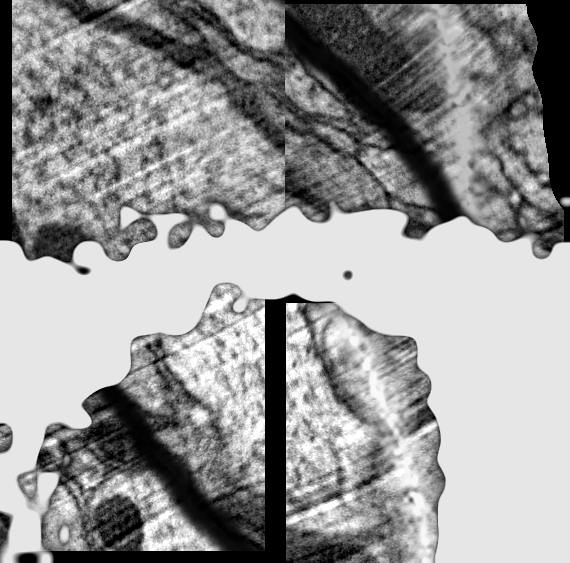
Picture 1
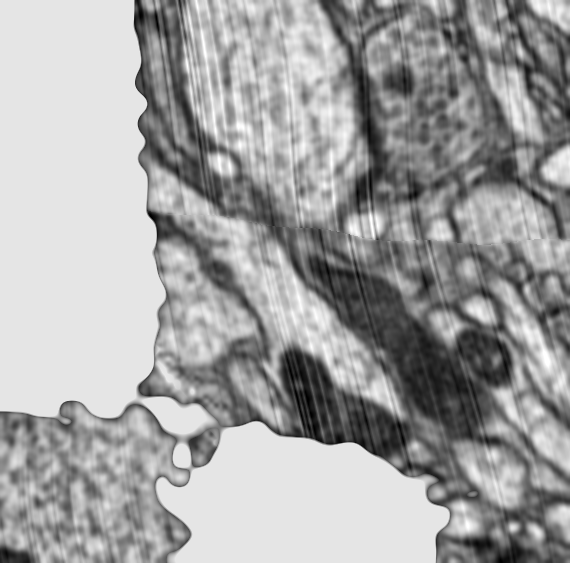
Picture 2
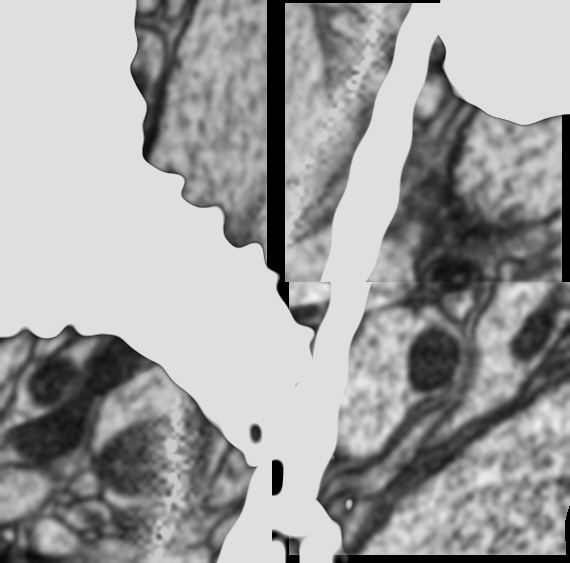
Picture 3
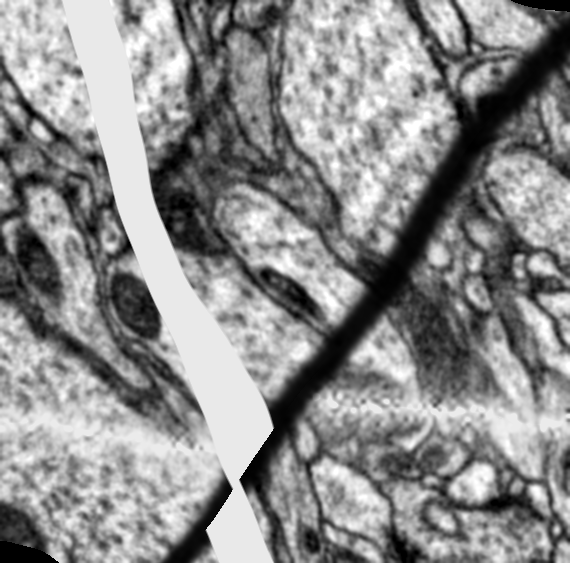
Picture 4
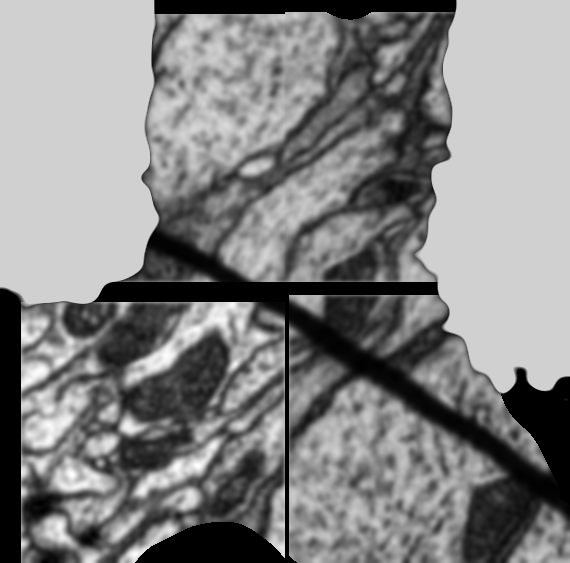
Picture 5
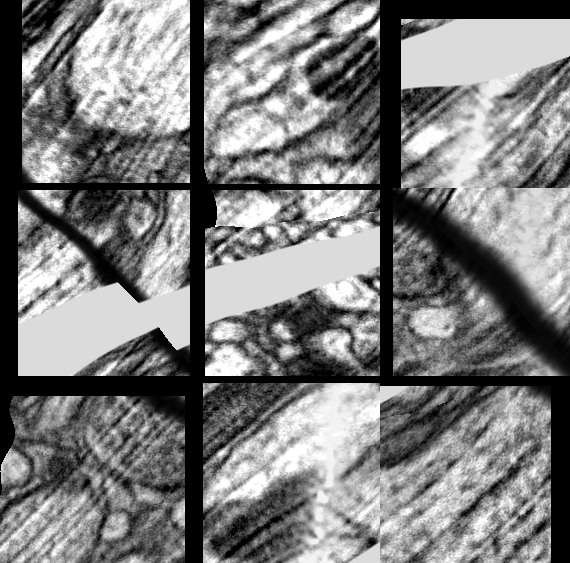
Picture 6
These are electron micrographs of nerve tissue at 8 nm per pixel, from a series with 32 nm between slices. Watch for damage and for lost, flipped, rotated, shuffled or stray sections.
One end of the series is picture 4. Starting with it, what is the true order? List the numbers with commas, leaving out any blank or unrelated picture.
4, 1, 3, 2, 6, 5

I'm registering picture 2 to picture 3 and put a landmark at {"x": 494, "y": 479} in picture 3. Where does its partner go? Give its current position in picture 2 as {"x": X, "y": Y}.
{"x": 81, "y": 421}

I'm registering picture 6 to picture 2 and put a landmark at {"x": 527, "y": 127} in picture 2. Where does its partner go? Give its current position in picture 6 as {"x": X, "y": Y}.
{"x": 47, "y": 424}

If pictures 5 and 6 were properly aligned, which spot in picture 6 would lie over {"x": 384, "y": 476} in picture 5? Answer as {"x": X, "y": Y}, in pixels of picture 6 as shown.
{"x": 416, "y": 546}

